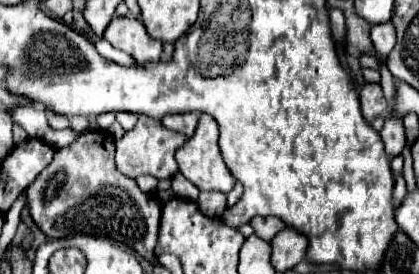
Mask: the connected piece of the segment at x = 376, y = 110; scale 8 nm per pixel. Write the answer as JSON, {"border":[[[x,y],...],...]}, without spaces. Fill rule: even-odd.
{"border":[[[366,84],[360,90],[360,104],[362,104],[362,114],[368,122],[378,118],[386,110],[386,100],[382,96],[382,88],[378,84]]]}

